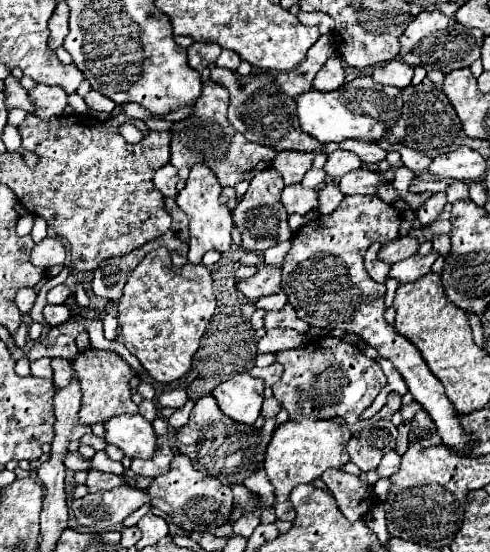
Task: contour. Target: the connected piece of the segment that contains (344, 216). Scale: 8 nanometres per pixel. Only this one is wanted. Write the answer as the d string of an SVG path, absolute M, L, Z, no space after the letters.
M376 195L344 197L332 215L320 215L314 223L296 233L282 265L282 291L288 295L288 303L296 309L298 317L308 325L354 333L372 345L382 357L390 359L406 381L408 391L430 413L444 445L456 453L462 453L468 437L456 419L454 407L448 401L442 383L432 375L416 345L386 323L386 287L376 283L364 269L362 257L368 245L374 242L383 245L396 239L398 223L400 213Z

